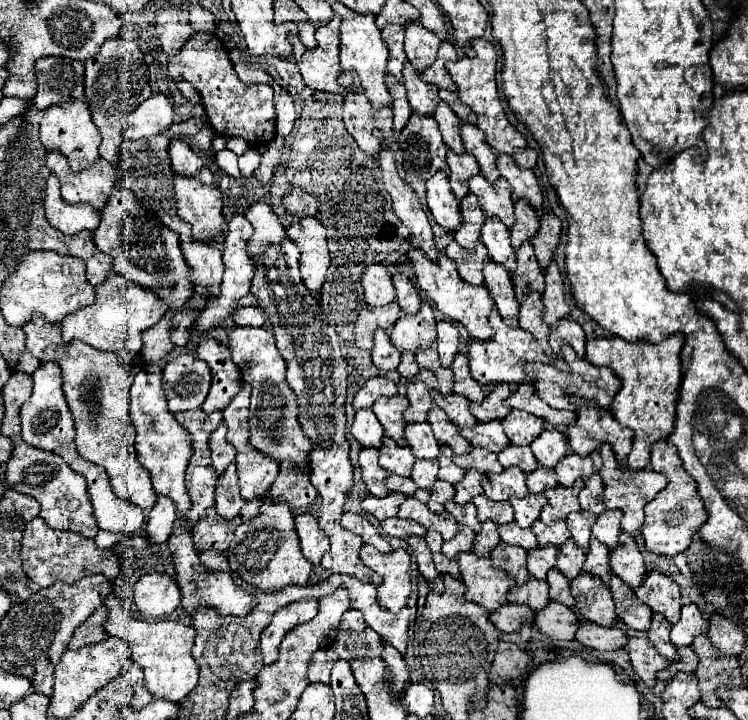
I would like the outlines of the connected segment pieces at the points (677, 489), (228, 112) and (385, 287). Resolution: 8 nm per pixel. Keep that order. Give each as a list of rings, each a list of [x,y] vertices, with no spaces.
[[[664,439],[656,441],[652,445],[652,461],[650,463],[652,463],[654,471],[660,471],[668,477],[668,485],[666,485],[666,491],[658,493],[656,499],[652,499],[646,505],[646,509],[644,509],[646,519],[642,525],[642,537],[644,537],[644,543],[650,551],[654,551],[658,555],[674,557],[674,555],[688,549],[694,533],[698,533],[698,529],[706,523],[708,513],[704,509],[702,497],[698,495],[698,489],[696,489],[698,485],[688,475],[688,471],[682,467],[682,459],[680,459],[678,449],[674,445],[666,443]]]
[[[212,33],[192,35],[182,51],[168,61],[168,75],[174,81],[190,81],[200,93],[210,125],[224,137],[242,137],[252,145],[264,145],[274,139],[274,101],[272,87],[268,85],[244,85],[228,57],[224,43]]]
[[[370,265],[364,269],[362,287],[368,305],[386,305],[396,299],[396,291],[392,285],[392,275],[384,265]]]

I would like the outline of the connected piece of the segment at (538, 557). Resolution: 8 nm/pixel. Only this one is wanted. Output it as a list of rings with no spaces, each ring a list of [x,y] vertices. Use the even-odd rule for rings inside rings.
[[[538,547],[528,553],[528,571],[532,577],[544,581],[546,573],[556,567],[556,555],[558,547]]]

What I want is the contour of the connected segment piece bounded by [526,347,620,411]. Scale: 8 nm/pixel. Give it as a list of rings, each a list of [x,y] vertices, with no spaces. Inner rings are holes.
[[[562,347],[562,359],[568,363],[570,371],[558,371],[556,367],[552,365],[542,365],[542,363],[528,363],[526,365],[526,371],[532,371],[536,373],[536,391],[540,395],[542,401],[546,401],[550,407],[554,409],[568,409],[568,411],[576,411],[576,405],[566,401],[564,397],[568,395],[574,395],[574,397],[582,397],[582,399],[590,399],[590,401],[596,401],[598,407],[610,411],[610,405],[612,405],[612,397],[618,393],[620,389],[620,381],[618,377],[614,375],[612,369],[608,367],[594,367],[590,365],[586,359],[578,359],[578,355],[574,355],[574,351],[570,347]]]

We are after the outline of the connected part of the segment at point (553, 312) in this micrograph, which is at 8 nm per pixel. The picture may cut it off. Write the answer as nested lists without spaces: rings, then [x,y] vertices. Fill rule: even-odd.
[[[552,261],[550,267],[546,269],[546,289],[542,293],[542,303],[546,307],[544,319],[550,327],[556,327],[558,319],[568,317],[570,313],[566,297],[564,297],[564,279],[556,261]]]

